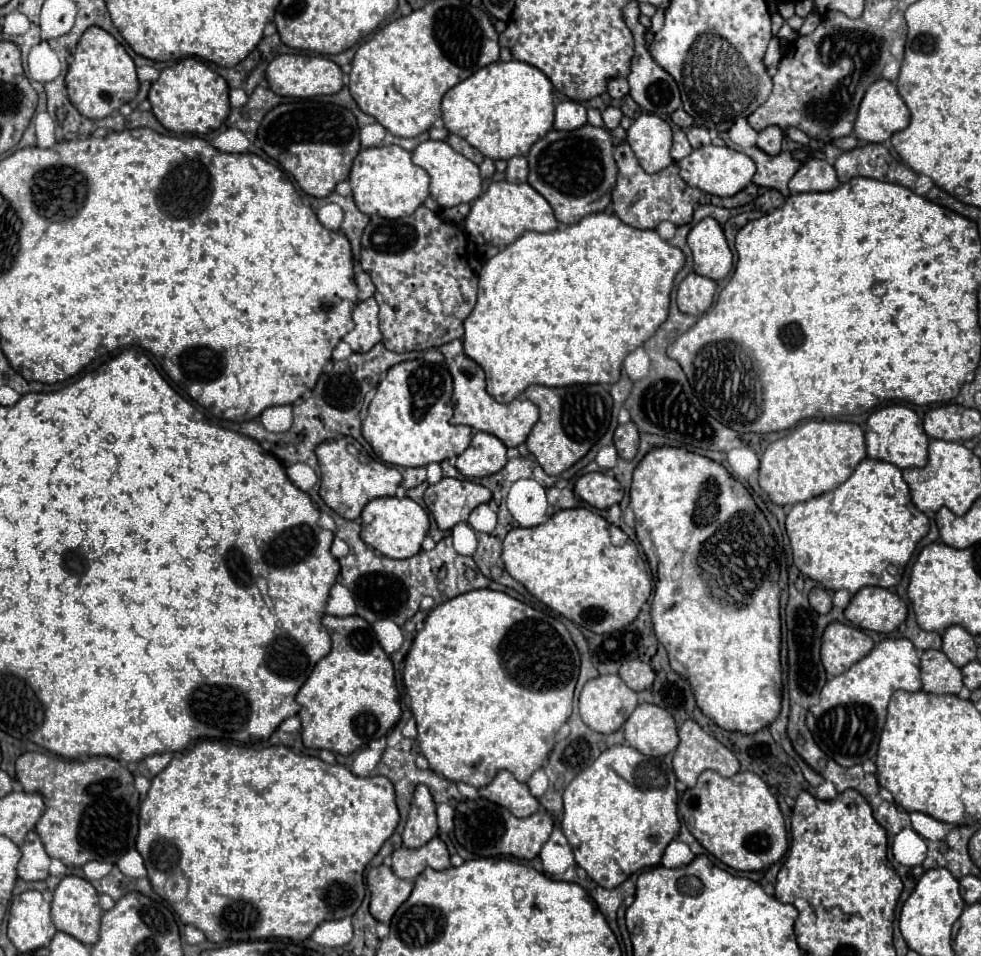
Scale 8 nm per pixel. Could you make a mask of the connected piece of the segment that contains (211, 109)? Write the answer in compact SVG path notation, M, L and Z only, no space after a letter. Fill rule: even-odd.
M185 58L175 66L165 68L161 76L151 84L149 102L157 120L175 134L205 134L209 130L217 130L229 116L231 108L227 82L197 58Z

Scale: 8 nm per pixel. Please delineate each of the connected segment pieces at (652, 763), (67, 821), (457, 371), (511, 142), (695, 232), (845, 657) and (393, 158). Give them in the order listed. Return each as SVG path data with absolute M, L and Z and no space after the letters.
M629 744L607 748L589 768L575 776L563 792L565 808L561 828L573 848L577 866L581 866L599 886L615 888L623 884L633 872L660 864L663 850L679 832L675 782L677 778L673 768L663 758L643 756Z
M25 752L15 762L15 778L11 792L39 792L45 800L45 812L35 830L51 858L59 858L67 866L83 866L91 860L115 864L125 852L135 848L139 794L133 786L133 774L117 760L93 756L87 760L67 760L41 752Z
M453 340L453 342L445 344L445 346L441 346L441 352L445 356L445 362L447 362L449 372L453 374L453 382L455 382L453 396L451 396L455 414L453 414L451 422L453 424L465 424L465 426L471 426L471 428L481 430L481 432L489 432L489 434L497 436L507 448L523 444L527 440L531 428L539 420L537 406L533 402L529 402L527 398L521 398L521 400L515 398L509 404L499 404L497 400L493 400L485 390L485 374L483 374L483 370L471 358L465 358L461 340Z
M519 60L493 62L453 86L441 102L443 122L451 134L465 138L491 160L525 156L553 128L553 84L535 66Z
M703 218L695 224L687 234L687 244L693 252L695 274L719 282L731 272L733 254L717 220Z
M833 622L823 632L821 662L829 674L843 674L855 662L865 658L873 648L873 640L862 629Z
M395 144L361 150L353 160L349 184L355 204L363 214L377 214L391 220L413 214L429 196L429 174L421 166L413 164L407 150Z

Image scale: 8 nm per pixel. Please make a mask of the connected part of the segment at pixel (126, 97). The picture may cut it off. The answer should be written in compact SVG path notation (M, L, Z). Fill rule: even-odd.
M91 26L81 36L77 50L73 54L73 64L67 70L65 84L71 104L91 120L101 120L111 112L119 110L121 104L131 102L137 96L139 80L135 74L135 62L125 52L125 48L103 28Z

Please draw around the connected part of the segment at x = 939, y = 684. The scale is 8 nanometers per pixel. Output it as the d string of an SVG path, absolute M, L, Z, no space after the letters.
M925 650L921 654L923 690L931 694L959 694L963 688L961 670L941 650Z

